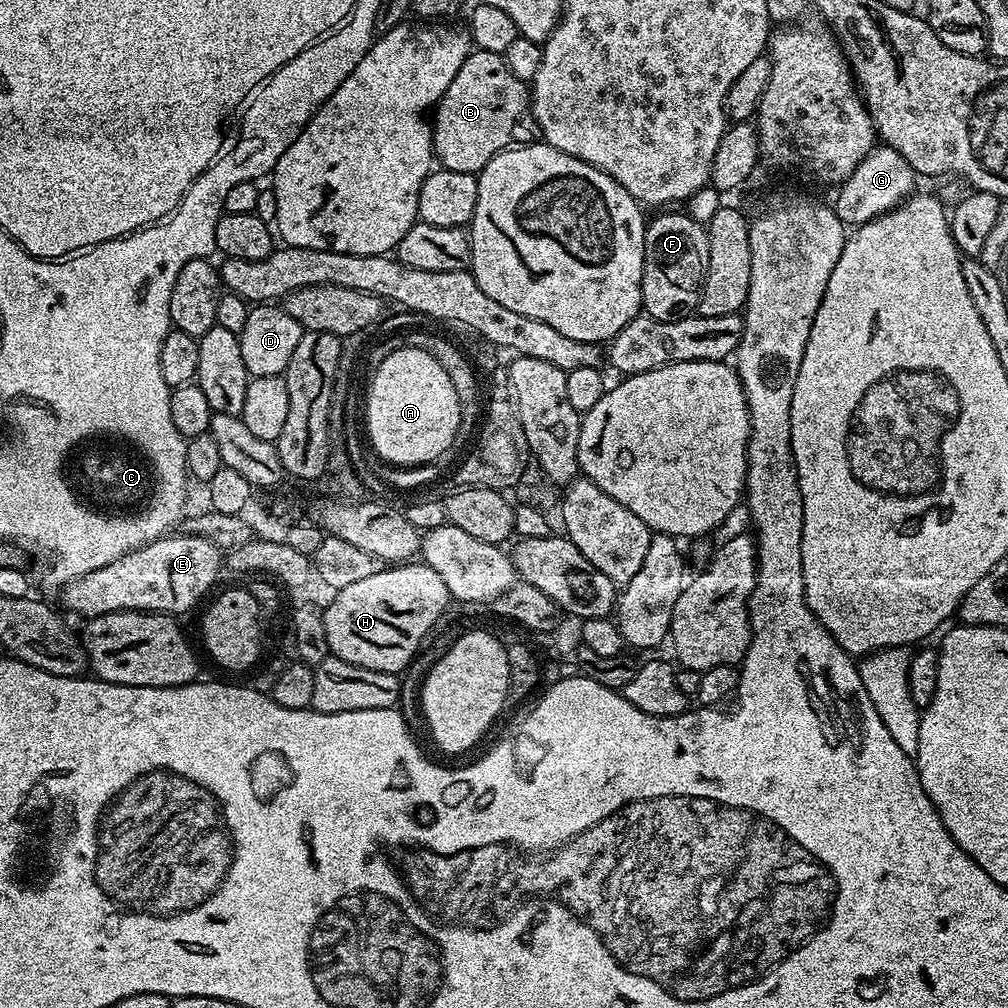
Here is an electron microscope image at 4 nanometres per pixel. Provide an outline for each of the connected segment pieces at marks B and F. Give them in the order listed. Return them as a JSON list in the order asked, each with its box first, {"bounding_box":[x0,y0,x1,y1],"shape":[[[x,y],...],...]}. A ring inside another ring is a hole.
[{"bounding_box":[432,52,538,174],"shape":[[[469,52],[454,82],[436,103],[432,126],[432,150],[439,167],[479,174],[505,148],[533,143],[538,129],[532,113],[527,83],[510,74],[508,63],[498,52]]]},{"bounding_box":[640,210,708,322],"shape":[[[664,210],[661,216],[647,221],[644,230],[644,269],[642,270],[642,298],[640,303],[643,311],[662,322],[674,322],[683,316],[696,312],[696,304],[700,300],[700,288],[704,285],[704,270],[708,258],[708,229],[692,216],[684,212]]]}]

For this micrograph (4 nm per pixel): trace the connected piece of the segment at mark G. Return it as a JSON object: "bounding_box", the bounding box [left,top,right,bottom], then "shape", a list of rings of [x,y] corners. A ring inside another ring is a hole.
{"bounding_box":[834,146,918,226],"shape":[[[877,146],[872,149],[870,155],[863,160],[850,174],[850,178],[839,185],[834,201],[834,207],[838,218],[846,226],[859,226],[870,222],[875,216],[881,216],[891,212],[913,195],[912,188],[918,183],[918,177],[914,169],[908,165],[906,158],[898,154],[898,150],[887,146]]]}

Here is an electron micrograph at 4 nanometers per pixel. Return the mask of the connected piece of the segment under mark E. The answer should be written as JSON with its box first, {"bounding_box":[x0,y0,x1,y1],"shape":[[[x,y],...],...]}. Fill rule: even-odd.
{"bounding_box":[59,534,222,618],"shape":[[[165,534],[160,539],[142,546],[137,552],[128,552],[122,558],[94,570],[90,574],[80,576],[59,589],[60,600],[72,612],[83,618],[101,616],[111,612],[158,612],[161,614],[177,614],[188,612],[212,587],[222,572],[222,552],[213,540],[201,536],[187,534]]]}

